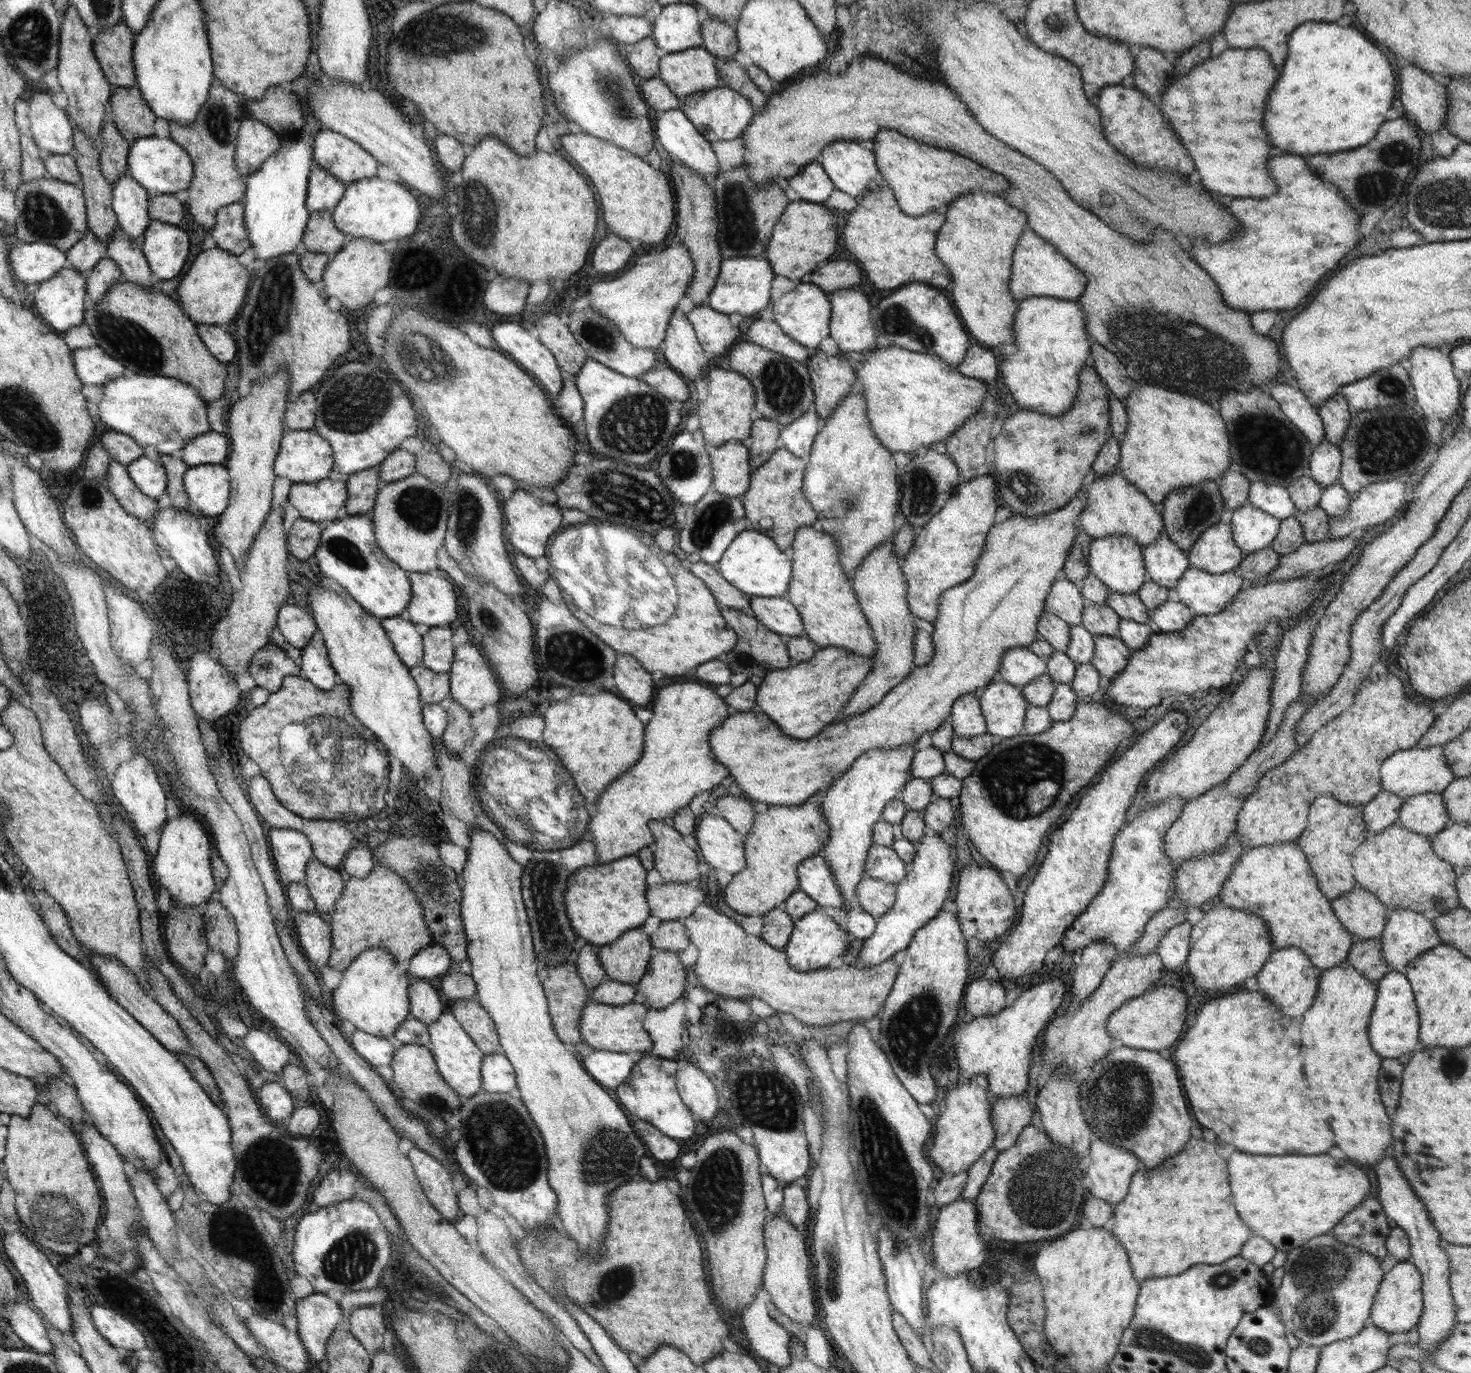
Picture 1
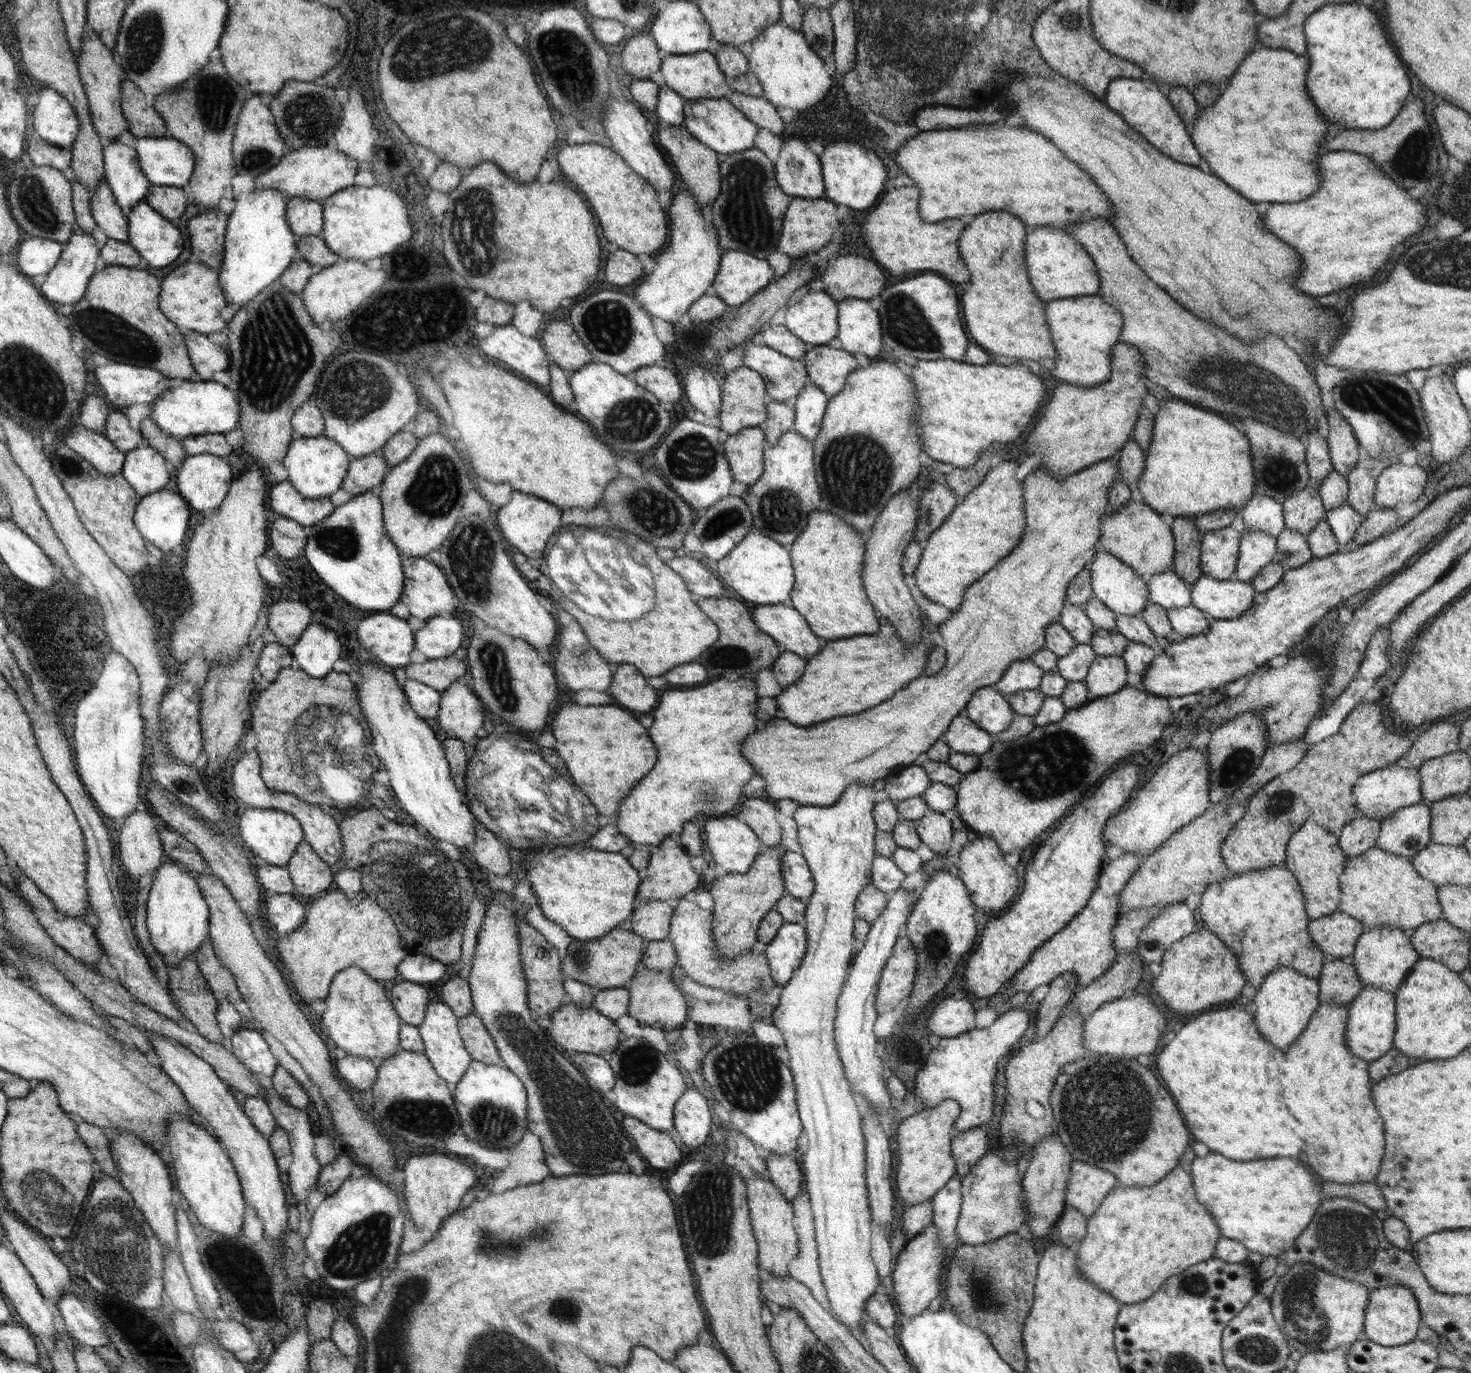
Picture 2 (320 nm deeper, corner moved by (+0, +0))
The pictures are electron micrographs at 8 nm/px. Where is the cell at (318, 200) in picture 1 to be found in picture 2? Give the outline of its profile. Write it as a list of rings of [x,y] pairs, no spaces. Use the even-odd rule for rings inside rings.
[[[306,198],[287,199],[287,218],[295,235],[321,236],[323,232],[323,205],[319,200]]]

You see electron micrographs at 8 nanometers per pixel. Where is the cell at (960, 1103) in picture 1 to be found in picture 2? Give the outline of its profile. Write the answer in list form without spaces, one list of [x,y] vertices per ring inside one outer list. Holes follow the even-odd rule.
[[[955,1100],[940,1102],[932,1108],[896,1121],[896,1144],[898,1144],[899,1158],[894,1176],[894,1194],[897,1200],[905,1207],[900,1218],[900,1230],[905,1237],[914,1238],[932,1222],[931,1198],[943,1189],[947,1182],[955,1176],[956,1165],[950,1152],[953,1124],[960,1114],[960,1105]]]

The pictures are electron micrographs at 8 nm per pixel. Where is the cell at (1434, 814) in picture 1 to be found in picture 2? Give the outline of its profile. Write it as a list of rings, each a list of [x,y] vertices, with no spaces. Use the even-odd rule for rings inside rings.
[[[1425,803],[1400,807],[1381,821],[1380,836],[1376,847],[1401,856],[1412,858],[1430,844],[1431,810]]]

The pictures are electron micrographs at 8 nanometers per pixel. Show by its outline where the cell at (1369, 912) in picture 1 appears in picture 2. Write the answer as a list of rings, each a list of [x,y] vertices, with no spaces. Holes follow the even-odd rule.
[[[1337,909],[1322,918],[1312,919],[1308,933],[1314,945],[1328,959],[1350,959],[1364,927],[1355,918]]]

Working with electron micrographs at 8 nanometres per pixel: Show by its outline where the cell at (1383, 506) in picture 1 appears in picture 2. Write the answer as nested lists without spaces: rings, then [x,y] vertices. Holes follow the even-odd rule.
[[[1400,461],[1388,465],[1376,479],[1375,501],[1378,508],[1394,509],[1401,502],[1414,502],[1424,494],[1427,470]]]

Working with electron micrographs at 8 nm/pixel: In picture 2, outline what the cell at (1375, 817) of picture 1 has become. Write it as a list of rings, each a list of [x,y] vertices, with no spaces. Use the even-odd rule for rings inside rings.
[[[1362,816],[1345,824],[1337,834],[1338,846],[1347,858],[1360,856],[1376,844],[1381,821]]]

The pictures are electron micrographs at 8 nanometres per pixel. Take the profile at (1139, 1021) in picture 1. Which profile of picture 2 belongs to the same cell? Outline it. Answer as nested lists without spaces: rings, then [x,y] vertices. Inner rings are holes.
[[[1146,996],[1124,997],[1105,1002],[1083,1022],[1083,1047],[1090,1053],[1111,1055],[1118,1059],[1134,1059],[1152,1054],[1158,1046],[1160,1034],[1166,1028],[1166,1018],[1152,999]]]

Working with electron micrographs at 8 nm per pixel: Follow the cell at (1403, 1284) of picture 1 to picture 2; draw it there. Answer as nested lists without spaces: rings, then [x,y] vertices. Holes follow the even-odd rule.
[[[1402,1284],[1384,1286],[1370,1291],[1363,1324],[1363,1337],[1380,1346],[1402,1346],[1416,1340],[1420,1328],[1420,1309],[1413,1292]]]

